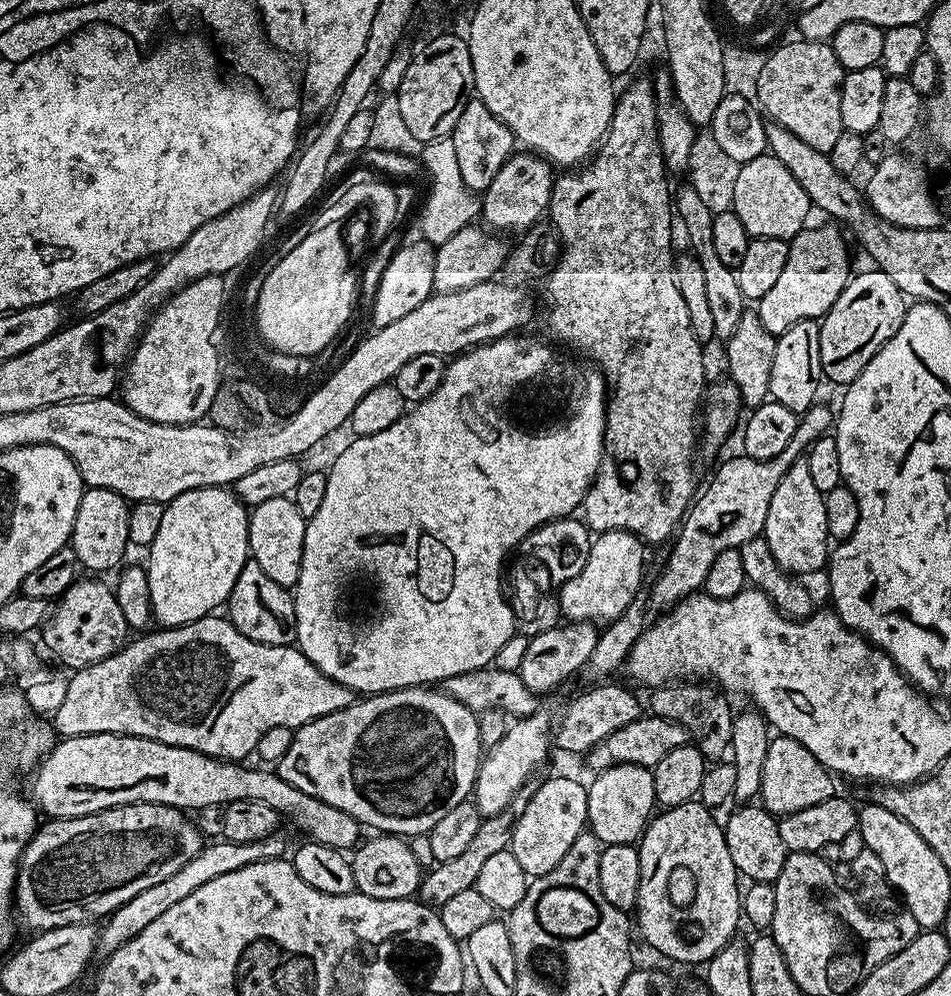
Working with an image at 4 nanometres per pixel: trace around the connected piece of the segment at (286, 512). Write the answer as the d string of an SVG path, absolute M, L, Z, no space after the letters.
M289 497L270 498L270 502L262 502L251 509L248 518L248 550L251 559L278 586L295 589L302 570L302 554L304 553L304 529L306 517L298 514L298 506Z

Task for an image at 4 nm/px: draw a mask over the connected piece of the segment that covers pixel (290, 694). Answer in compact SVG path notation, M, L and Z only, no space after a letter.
M203 616L194 622L184 624L181 628L161 627L159 630L148 630L137 636L140 637L137 640L136 637L129 639L128 643L112 654L110 658L104 658L102 662L94 662L94 666L75 669L68 676L65 701L62 702L61 708L54 713L54 728L61 737L93 736L103 732L117 732L120 736L141 736L170 746L189 748L207 756L214 756L217 760L244 762L247 761L248 755L251 757L255 753L258 738L262 738L262 734L266 734L266 730L274 730L274 726L286 726L293 730L301 728L303 724L314 722L326 714L346 710L358 699L357 693L342 686L342 682L334 682L334 678L322 674L322 670L318 670L318 666L314 666L314 662L310 662L301 654L299 647L286 644L270 646L262 642L254 642L250 638L246 638L246 634L239 632L231 620L222 616Z

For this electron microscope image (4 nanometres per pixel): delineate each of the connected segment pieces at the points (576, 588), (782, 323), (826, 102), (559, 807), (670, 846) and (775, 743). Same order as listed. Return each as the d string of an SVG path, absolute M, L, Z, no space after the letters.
M610 530L599 533L592 541L590 558L586 558L586 566L582 566L582 574L559 585L558 599L563 619L568 622L587 622L597 626L604 626L618 619L626 610L626 606L630 606L630 602L634 602L634 598L641 595L640 583L644 580L644 551L646 551L644 541L632 532Z
M805 227L804 231L792 237L782 275L755 305L756 316L771 336L780 336L792 324L803 320L819 321L830 306L838 302L838 294L842 294L850 279L848 248L844 245L844 236L838 230L840 228L812 227Z
M799 39L796 42L780 42L767 53L765 66L758 75L755 103L761 113L769 121L781 124L795 137L812 146L814 150L827 153L834 142L838 142L838 134L844 132L842 122L842 98L840 88L844 85L844 67L838 62L831 43L823 40Z
M556 776L553 780L548 780L543 785L537 787L534 798L530 798L530 802L526 806L526 810L522 810L522 814L517 816L516 825L512 831L512 842L510 851L514 854L514 858L518 858L518 866L522 866L522 870L530 878L535 878L546 874L550 870L554 870L554 866L558 866L558 862L562 862L566 850L570 850L574 838L578 838L578 834L585 831L588 822L588 790L582 783L571 780L568 776Z
M695 799L673 808L664 808L661 813L661 816L660 813L653 815L648 821L644 835L638 841L642 874L634 920L638 925L639 935L640 932L644 935L645 942L654 951L661 952L680 964L704 966L710 958L714 958L714 954L718 954L718 950L722 950L722 946L726 946L737 935L736 927L742 924L742 884L730 858L730 850L726 850L721 821L712 817L712 808Z
M773 735L768 742L766 762L762 762L762 782L760 783L759 803L777 818L783 818L798 810L806 810L810 806L818 806L818 802L832 799L833 773L802 746L789 736Z

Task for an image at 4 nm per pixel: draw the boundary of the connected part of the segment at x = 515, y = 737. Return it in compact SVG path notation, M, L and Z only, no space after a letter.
M537 710L530 716L517 719L508 728L508 733L493 746L487 749L486 755L480 762L480 773L476 776L474 803L481 814L487 818L503 812L522 785L533 779L532 771L548 756L550 748L550 733L554 728L554 720L543 710Z

